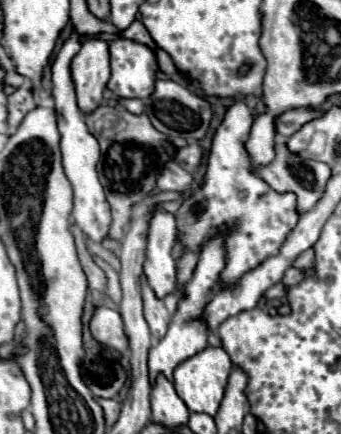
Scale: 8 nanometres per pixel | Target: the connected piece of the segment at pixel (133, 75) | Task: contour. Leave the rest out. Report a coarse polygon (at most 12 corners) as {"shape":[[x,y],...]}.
{"shape":[[109,43],[117,97],[153,93],[157,63],[149,47]]}

